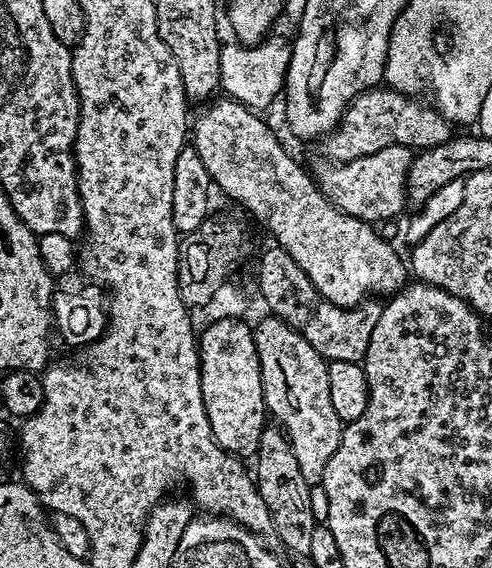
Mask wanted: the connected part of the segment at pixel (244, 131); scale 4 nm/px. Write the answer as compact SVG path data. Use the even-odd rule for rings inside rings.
M221 99L213 100L211 104L207 106L209 109L206 110L197 121L195 118L194 124L190 129L191 144L196 147L198 155L202 157L202 162L206 165L206 171L209 172L211 177L211 184L215 186L217 190L220 188L230 200L241 201L241 203L260 220L268 220L268 229L272 232L273 239L276 240L273 242L275 242L279 248L285 249L290 255L290 259L294 259L294 263L298 263L298 267L302 267L302 271L306 271L310 283L314 283L314 287L324 298L343 309L355 309L357 305L372 299L368 297L381 297L381 299L387 299L399 293L405 285L409 284L410 269L406 264L405 258L403 261L403 259L396 254L395 247L392 246L390 242L383 241L383 239L372 230L375 228L373 228L369 222L358 219L354 215L346 215L343 211L336 208L335 205L331 205L324 193L321 192L319 184L314 180L313 174L311 177L311 175L308 174L286 150L284 150L283 143L272 134L271 127L260 118L263 116L261 116L259 112L248 109L241 101L234 101L231 99L223 99L224 101L220 100Z

